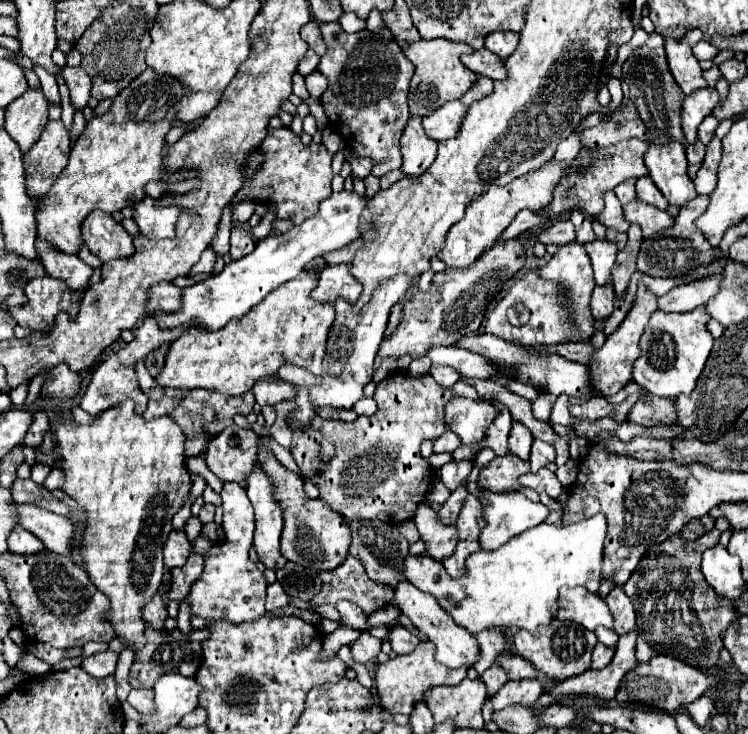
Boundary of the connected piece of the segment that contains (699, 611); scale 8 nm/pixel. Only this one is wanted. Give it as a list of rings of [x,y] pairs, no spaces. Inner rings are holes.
[[[718,529],[708,531],[696,541],[672,535],[646,551],[644,559],[624,585],[626,595],[632,597],[636,607],[640,637],[658,649],[658,653],[678,657],[704,671],[720,665],[720,631],[724,631],[728,621],[732,621],[732,611],[728,611],[724,603],[718,603],[716,591],[712,591],[700,571],[702,553],[708,547],[718,545],[718,541]]]

